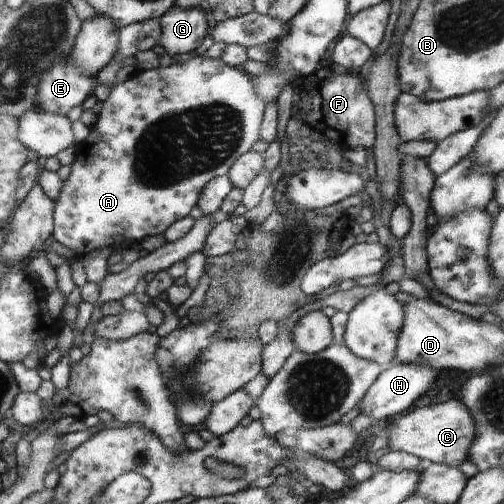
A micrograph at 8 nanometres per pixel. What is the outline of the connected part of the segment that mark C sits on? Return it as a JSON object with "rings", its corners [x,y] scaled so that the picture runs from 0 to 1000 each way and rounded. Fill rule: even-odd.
{"rings":[[[909,792],[847,804],[837,810],[823,810],[812,821],[802,821],[782,833],[772,845],[768,885],[776,895],[813,899],[831,911],[849,909],[859,919],[897,923],[905,929],[927,913],[931,885],[942,867],[942,839],[937,833],[933,815]]]}

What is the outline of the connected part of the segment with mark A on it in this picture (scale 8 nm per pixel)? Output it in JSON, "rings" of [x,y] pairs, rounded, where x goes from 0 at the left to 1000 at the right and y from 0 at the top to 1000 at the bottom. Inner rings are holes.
{"rings":[[[395,109],[363,127],[345,121],[333,133],[274,133],[248,145],[234,167],[222,173],[218,188],[204,202],[200,222],[192,230],[192,242],[179,254],[177,270],[159,292],[157,323],[143,333],[143,347],[125,359],[123,373],[113,385],[109,462],[103,464],[107,476],[165,512],[181,496],[206,490],[234,488],[234,492],[250,494],[250,472],[282,476],[290,468],[313,468],[313,464],[325,462],[343,440],[377,425],[377,417],[385,413],[397,381],[413,365],[413,359],[425,351],[450,347],[468,315],[478,306],[492,302],[514,278],[524,216],[522,202],[506,185],[502,153],[488,145],[480,133],[452,131],[438,115],[417,117]]]}

